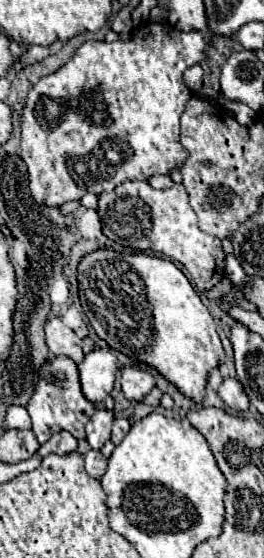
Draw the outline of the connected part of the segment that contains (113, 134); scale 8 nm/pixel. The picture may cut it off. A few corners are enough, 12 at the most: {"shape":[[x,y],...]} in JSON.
{"shape":[[199,31],[85,41],[27,95],[33,199],[179,169]]}

